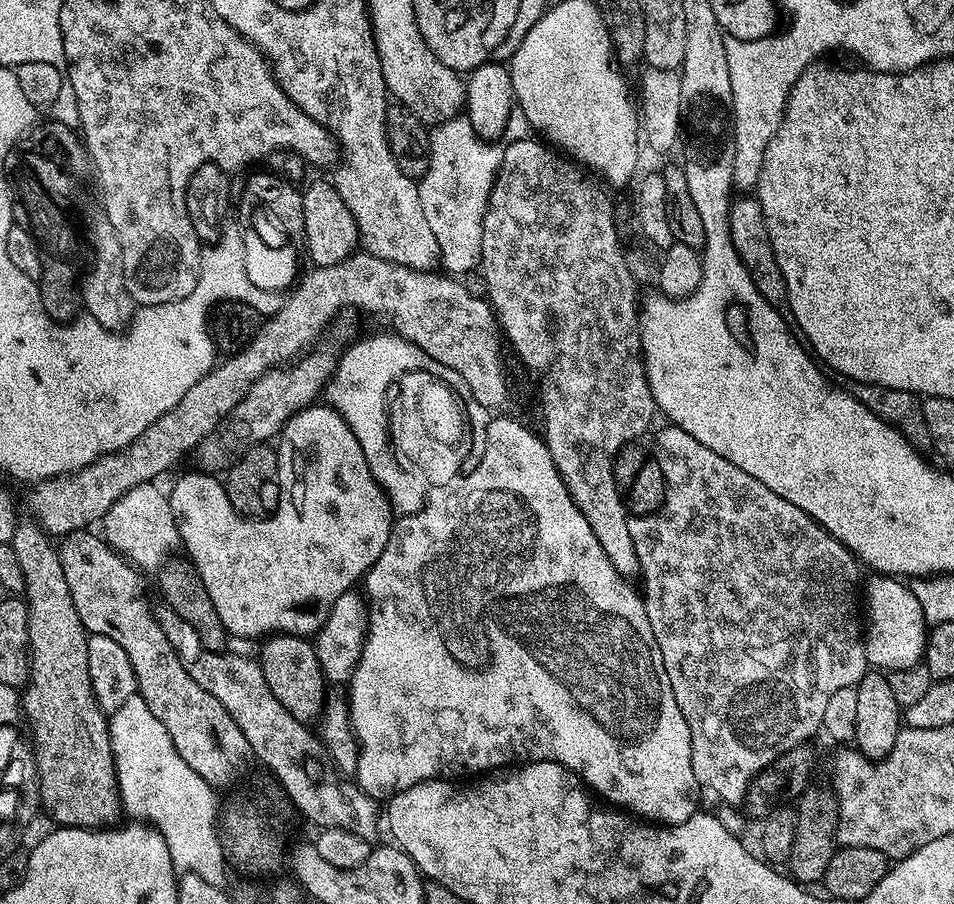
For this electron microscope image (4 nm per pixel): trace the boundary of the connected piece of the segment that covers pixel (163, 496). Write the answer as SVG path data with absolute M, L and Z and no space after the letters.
M149 482L147 484L139 484L130 489L130 491L116 500L114 506L107 511L102 521L102 527L104 527L104 532L102 531L103 539L107 540L108 545L114 551L120 553L129 564L140 570L145 570L144 568L153 568L153 570L163 568L164 563L173 559L181 547L178 526L174 522L174 514L170 509L167 493L164 490L161 491L156 486L158 485Z

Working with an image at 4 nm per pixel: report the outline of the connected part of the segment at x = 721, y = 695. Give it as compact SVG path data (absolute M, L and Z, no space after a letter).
M668 422L665 425L656 432L656 456L654 452L655 467L656 464L660 467L660 476L664 479L662 503L647 514L629 515L628 529L630 538L634 538L634 550L640 563L639 579L644 580L642 595L646 618L650 618L650 630L654 630L654 638L662 654L662 666L666 666L670 690L674 690L674 702L678 702L678 710L682 710L686 726L690 726L694 778L701 789L709 788L718 799L740 806L750 782L763 768L770 766L774 758L786 754L786 750L811 741L811 736L821 731L822 714L826 714L826 706L832 695L843 688L855 688L864 673L869 671L870 665L864 653L862 620L856 617L861 569L848 548L837 542L825 528L814 523L805 512L798 510L794 502L778 498L778 494L762 486L758 478L746 474L746 470L738 470L738 466L734 466L734 462L726 462L722 454L706 450L702 442L690 438L690 434L686 434L686 430L677 424Z

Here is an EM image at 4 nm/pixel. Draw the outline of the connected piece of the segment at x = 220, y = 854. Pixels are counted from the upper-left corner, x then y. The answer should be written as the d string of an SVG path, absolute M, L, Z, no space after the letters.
M137 694L126 698L119 710L111 713L108 734L123 811L133 812L133 817L151 824L162 834L177 870L187 870L206 882L223 885L226 857L218 831L217 793L186 766L166 726L154 718L150 706Z

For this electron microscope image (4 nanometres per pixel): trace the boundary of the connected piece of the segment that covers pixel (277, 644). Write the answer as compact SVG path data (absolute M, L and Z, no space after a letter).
M273 634L263 641L258 655L258 663L266 678L266 686L274 690L274 698L294 714L294 718L312 722L321 715L326 695L326 681L320 663L316 657L316 649L311 639L303 636L286 636Z

